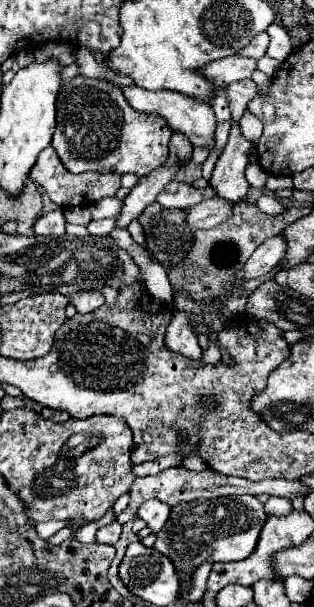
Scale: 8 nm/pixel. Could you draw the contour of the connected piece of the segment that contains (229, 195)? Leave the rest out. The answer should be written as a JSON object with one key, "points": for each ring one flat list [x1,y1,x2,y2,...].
{"points":[[233,123,229,141,215,163,213,177,209,179,209,185,213,187,219,199,225,199,229,203,245,199,249,191,249,183,245,179,245,167,247,167,247,155,253,147,255,147,253,143,241,137,239,125]]}

